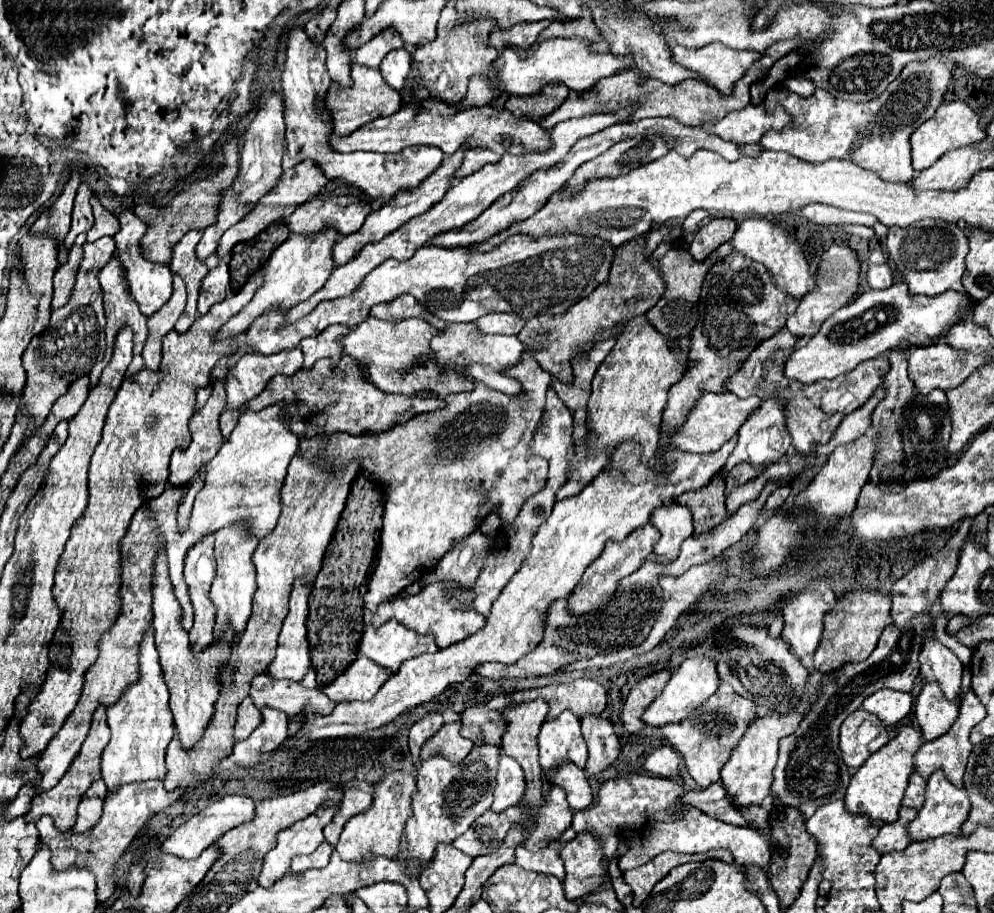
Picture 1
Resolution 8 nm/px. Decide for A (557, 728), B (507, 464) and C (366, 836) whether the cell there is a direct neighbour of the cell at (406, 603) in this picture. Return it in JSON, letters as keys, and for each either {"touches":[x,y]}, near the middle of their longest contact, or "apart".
{"A":"apart","B":{"touches":[380,604]},"C":"apart"}

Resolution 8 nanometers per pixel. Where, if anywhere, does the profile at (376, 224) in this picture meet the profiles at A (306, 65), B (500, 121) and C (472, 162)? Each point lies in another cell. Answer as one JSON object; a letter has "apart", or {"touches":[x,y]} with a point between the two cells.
{"A":{"touches":[416,186]},"B":{"touches":[458,148]},"C":{"touches":[459,168]}}

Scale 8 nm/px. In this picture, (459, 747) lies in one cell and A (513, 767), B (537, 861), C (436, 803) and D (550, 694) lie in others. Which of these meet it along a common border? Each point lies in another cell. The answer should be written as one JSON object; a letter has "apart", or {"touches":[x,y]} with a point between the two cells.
{"A":"apart","B":"apart","C":{"touches":[448,758]},"D":"apart"}

